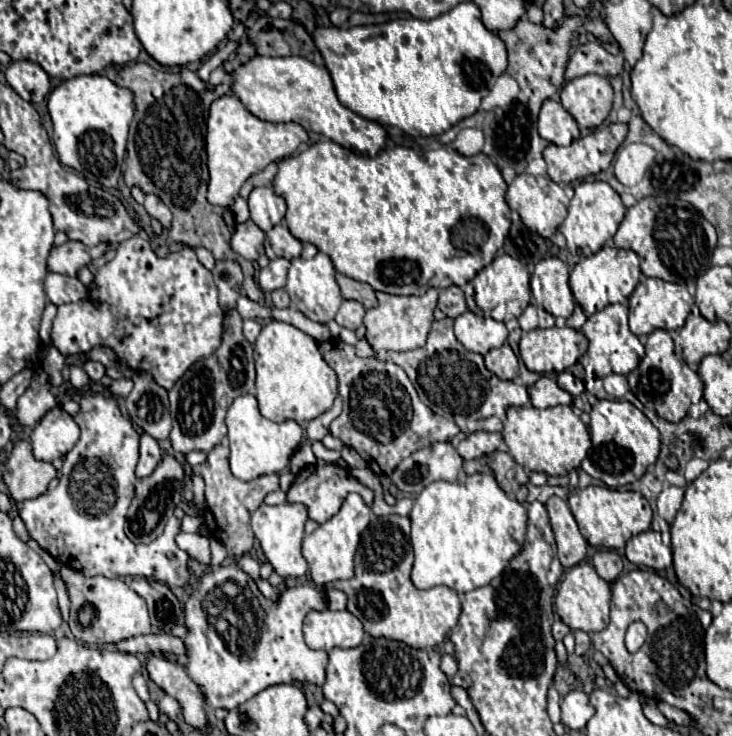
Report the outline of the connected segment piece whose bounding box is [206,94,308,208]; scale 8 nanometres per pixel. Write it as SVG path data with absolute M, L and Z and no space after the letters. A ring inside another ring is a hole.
M222 96L212 102L206 132L208 152L208 202L230 208L238 198L242 184L256 172L264 170L272 162L280 162L292 156L302 142L308 142L308 134L300 124L272 124L252 116L236 96Z

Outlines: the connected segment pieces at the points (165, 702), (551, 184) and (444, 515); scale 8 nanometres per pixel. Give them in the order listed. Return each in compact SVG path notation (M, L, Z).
M164 696L164 698L158 702L158 710L160 710L160 714L166 714L170 720L176 720L178 714L180 714L180 704L178 704L178 700L174 700L172 696Z
M522 172L514 178L514 182L508 186L508 192L506 192L506 202L512 210L516 210L522 218L522 222L538 232L540 236L544 238L550 238L558 226L562 224L564 216L566 216L566 210L568 210L568 196L564 194L564 190L550 178L546 176L532 176L528 172Z
M472 474L460 476L456 482L432 482L424 492L420 492L414 500L414 508L410 514L412 520L412 548L414 548L414 568L412 582L418 590L430 590L434 586L448 586L458 594L466 594L468 590L486 586L492 578L496 578L506 564L520 552L526 532L528 516L524 506L508 498L508 494L498 486L492 474Z

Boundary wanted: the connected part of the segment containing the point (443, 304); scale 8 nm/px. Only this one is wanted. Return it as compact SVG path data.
M450 286L450 288L442 288L440 290L440 300L438 300L438 308L448 316L448 318L458 318L460 314L464 314L468 310L466 300L464 300L464 292L458 286Z

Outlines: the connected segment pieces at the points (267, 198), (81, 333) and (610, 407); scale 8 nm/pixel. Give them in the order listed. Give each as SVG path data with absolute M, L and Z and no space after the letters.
M272 186L254 188L248 198L248 206L250 206L252 222L264 232L276 226L286 214L286 202L282 196L274 192Z
M132 236L120 244L112 262L98 268L96 284L98 288L90 294L96 298L96 304L82 300L58 308L52 326L52 344L64 356L84 354L94 346L108 346L118 354L120 362L126 360L132 370L150 372L158 386L170 390L196 360L210 356L220 346L224 310L218 306L218 290L212 280L212 272L200 264L194 250L184 248L180 252L172 252L166 258L158 258L146 238Z
M598 400L590 412L592 450L582 460L580 468L592 478L610 488L634 484L640 480L650 464L656 462L660 452L660 434L652 422L626 400Z

